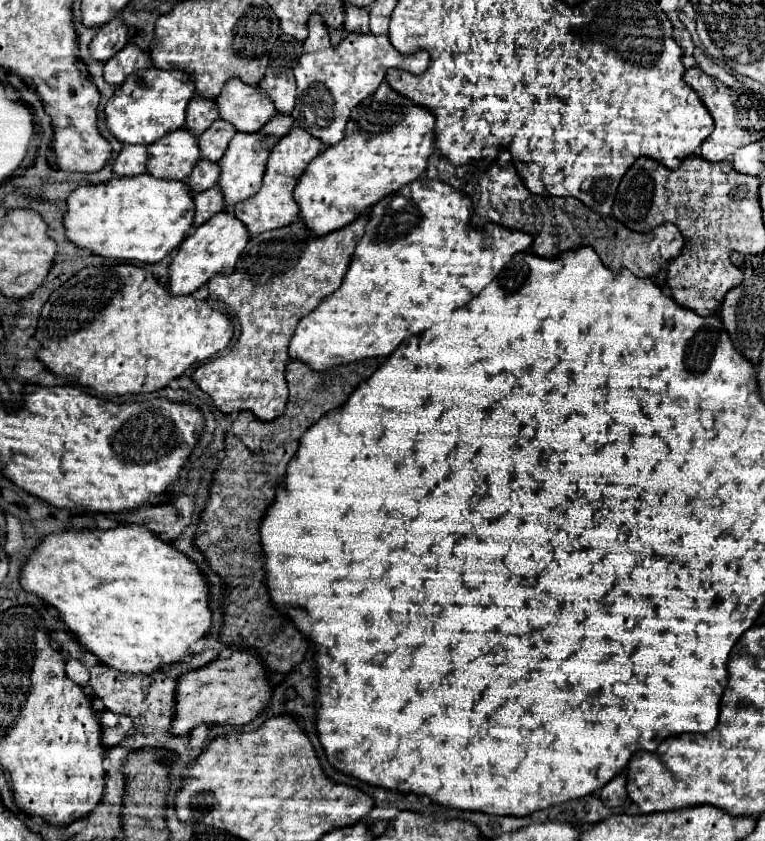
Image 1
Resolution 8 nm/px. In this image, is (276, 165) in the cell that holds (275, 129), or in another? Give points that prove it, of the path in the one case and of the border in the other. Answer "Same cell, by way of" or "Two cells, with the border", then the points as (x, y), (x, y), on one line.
Two cells, with the border (232, 210), (237, 203), (242, 203), (259, 192), (269, 153), (281, 140), (281, 137), (286, 135), (286, 132), (289, 132), (294, 126)

